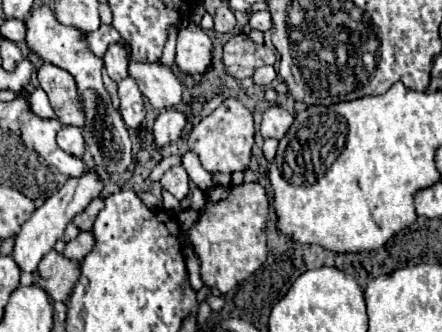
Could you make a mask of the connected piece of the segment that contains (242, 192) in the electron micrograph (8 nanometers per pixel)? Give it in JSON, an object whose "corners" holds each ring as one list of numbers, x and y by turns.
{"corners":[[258,182,240,184,230,188,212,188,200,220,188,230,194,252,200,258,200,276,208,286,220,292,232,290,238,282,246,280,266,262,266,218,268,198]]}

